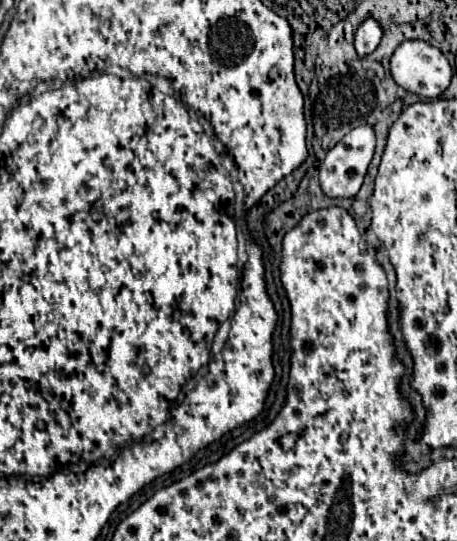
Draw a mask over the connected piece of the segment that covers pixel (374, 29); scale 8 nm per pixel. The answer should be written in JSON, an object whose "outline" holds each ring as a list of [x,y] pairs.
{"outline":[[[367,18],[355,32],[355,50],[359,56],[367,56],[371,54],[383,36],[383,28],[379,26],[379,22],[375,22],[373,18]]]}

